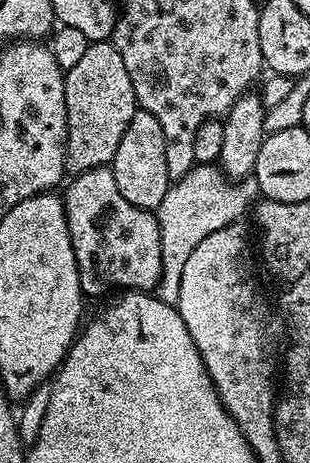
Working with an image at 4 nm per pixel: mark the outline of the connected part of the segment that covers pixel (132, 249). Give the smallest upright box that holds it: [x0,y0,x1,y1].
[63,167,161,296]

